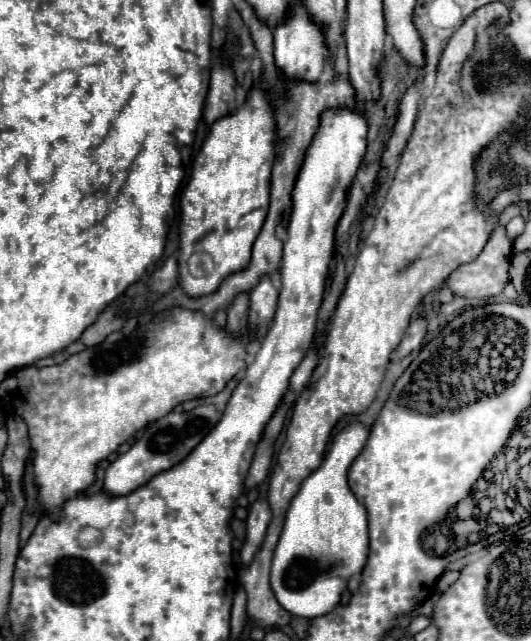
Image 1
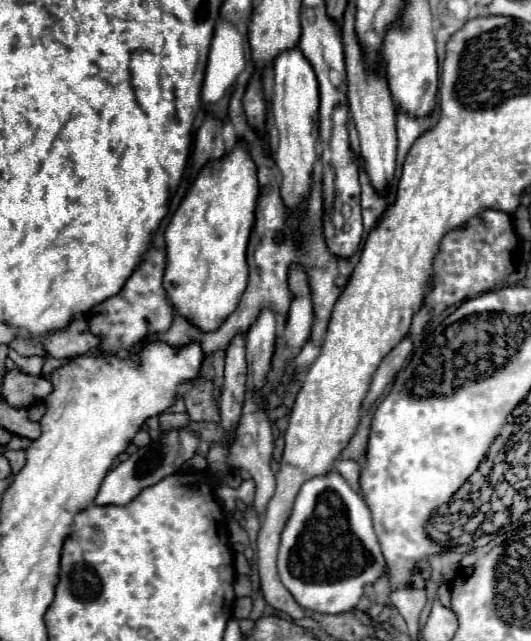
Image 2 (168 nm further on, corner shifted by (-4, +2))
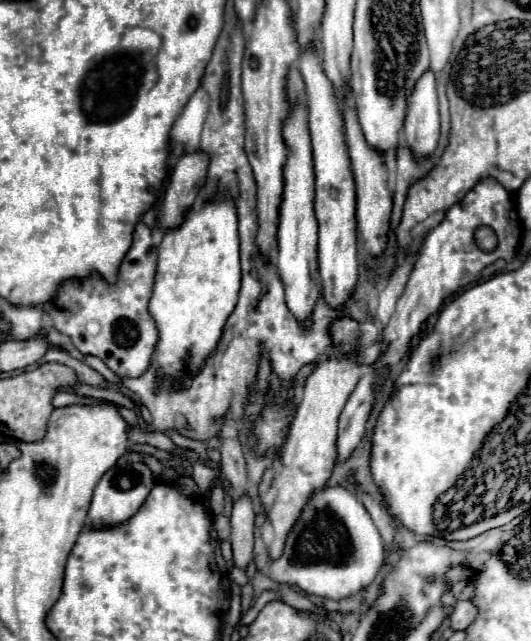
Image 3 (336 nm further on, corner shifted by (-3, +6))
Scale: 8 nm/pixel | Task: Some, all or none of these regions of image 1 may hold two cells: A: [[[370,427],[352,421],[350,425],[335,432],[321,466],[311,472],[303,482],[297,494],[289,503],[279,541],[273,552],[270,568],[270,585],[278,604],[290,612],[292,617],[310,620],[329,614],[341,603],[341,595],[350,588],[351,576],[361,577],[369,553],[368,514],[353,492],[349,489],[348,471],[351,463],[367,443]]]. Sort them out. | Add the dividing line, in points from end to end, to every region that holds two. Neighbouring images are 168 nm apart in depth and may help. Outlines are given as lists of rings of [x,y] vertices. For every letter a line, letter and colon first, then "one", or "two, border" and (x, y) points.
A: one

